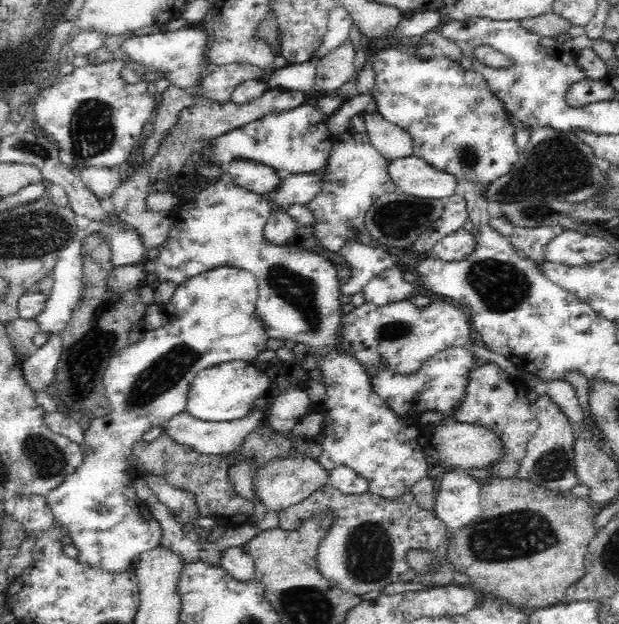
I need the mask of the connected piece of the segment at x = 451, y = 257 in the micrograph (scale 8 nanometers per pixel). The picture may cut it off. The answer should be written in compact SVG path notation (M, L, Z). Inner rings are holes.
M463 228L438 240L430 253L441 260L455 262L469 258L473 250L475 250L473 232Z

